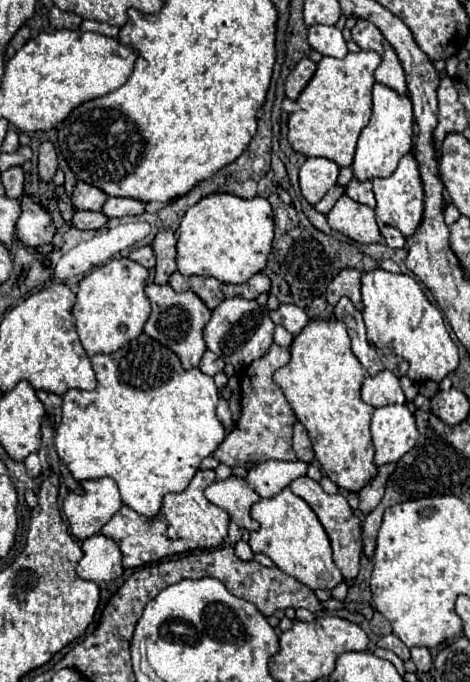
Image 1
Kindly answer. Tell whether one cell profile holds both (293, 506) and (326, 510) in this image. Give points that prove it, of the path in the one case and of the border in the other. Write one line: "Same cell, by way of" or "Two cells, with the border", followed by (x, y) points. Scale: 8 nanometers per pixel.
Two cells, with the border (291, 487), (292, 491), (297, 496), (303, 498), (311, 506), (313, 512), (317, 514), (319, 522), (321, 522), (329, 537), (332, 550)

